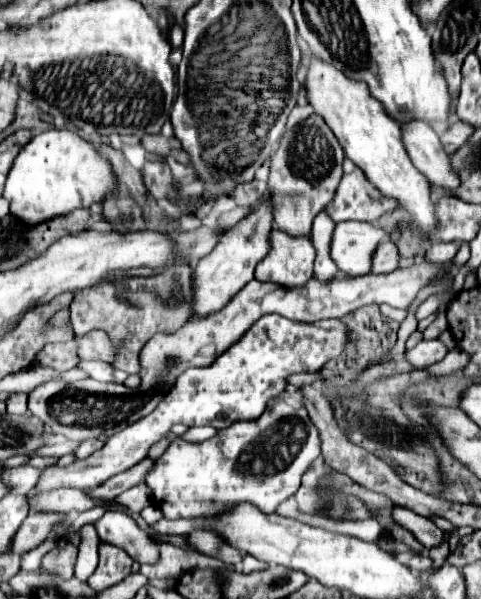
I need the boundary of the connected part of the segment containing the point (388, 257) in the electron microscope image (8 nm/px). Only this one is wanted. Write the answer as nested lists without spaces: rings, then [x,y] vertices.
[[[384,241],[376,247],[374,255],[372,255],[372,273],[380,275],[380,273],[390,273],[396,269],[398,265],[398,249],[392,241]]]

